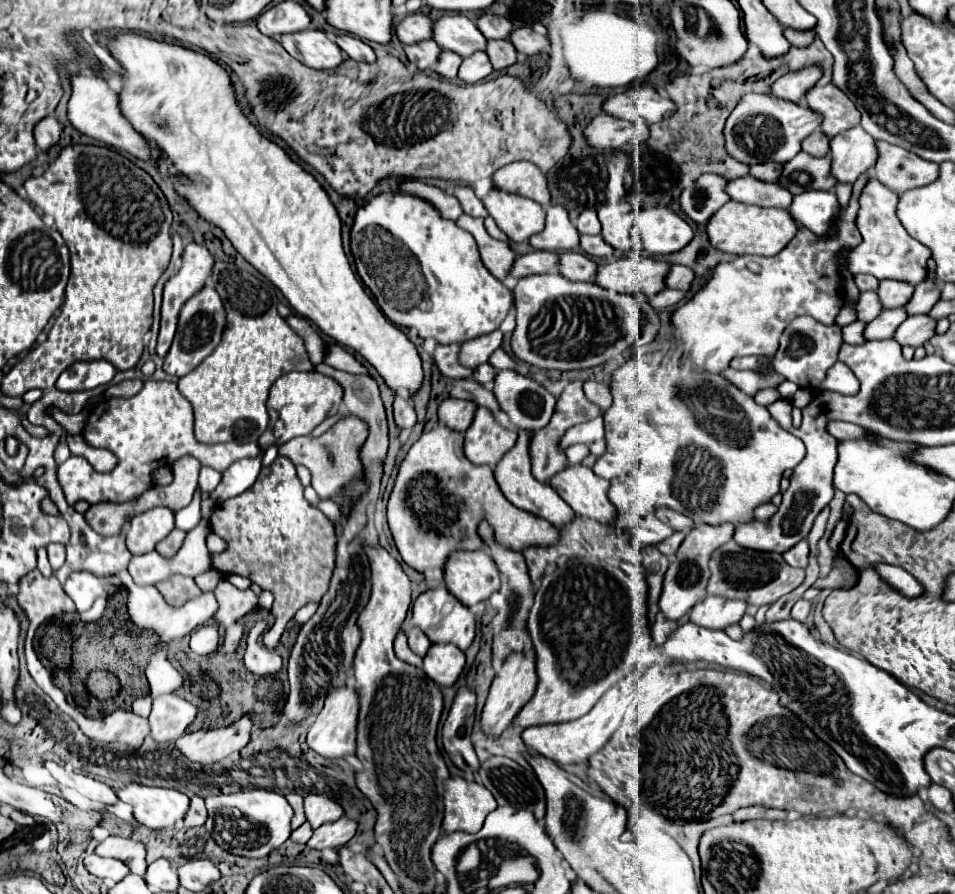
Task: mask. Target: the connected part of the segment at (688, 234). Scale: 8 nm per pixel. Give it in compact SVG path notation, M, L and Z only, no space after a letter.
M654 206L638 210L636 226L640 228L644 252L648 256L668 256L690 244L694 232L670 208Z

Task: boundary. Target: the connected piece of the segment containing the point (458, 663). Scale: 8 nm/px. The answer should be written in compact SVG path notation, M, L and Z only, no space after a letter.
M432 644L424 656L424 672L438 686L452 686L464 670L466 656L454 644Z

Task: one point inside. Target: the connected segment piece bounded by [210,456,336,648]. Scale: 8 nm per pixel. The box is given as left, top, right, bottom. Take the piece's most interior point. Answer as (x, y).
(273, 536)

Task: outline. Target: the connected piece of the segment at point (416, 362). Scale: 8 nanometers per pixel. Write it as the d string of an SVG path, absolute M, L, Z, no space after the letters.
M140 34L114 36L108 48L116 62L124 68L124 90L120 98L122 114L142 136L154 140L168 154L168 160L160 164L162 174L166 174L166 168L174 164L188 178L188 182L174 178L174 182L170 182L174 190L186 198L202 218L224 230L232 246L278 290L282 290L294 312L312 320L338 344L360 352L394 392L400 388L408 394L416 392L424 376L420 356L406 334L394 326L382 310L378 310L350 268L342 248L340 218L328 194L314 180L314 176L292 162L278 144L266 140L246 120L236 104L226 70L206 54L158 42Z

